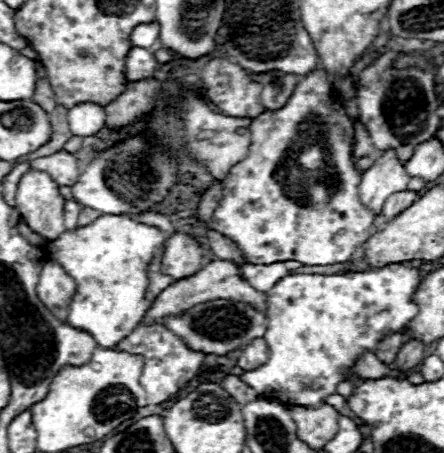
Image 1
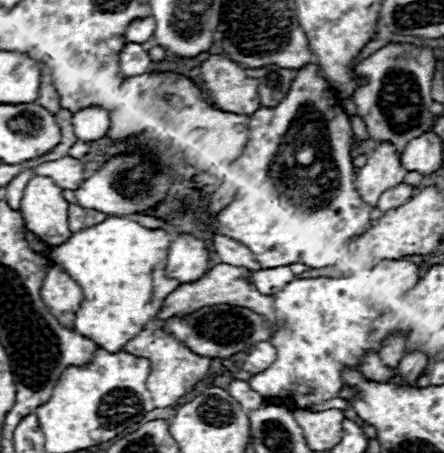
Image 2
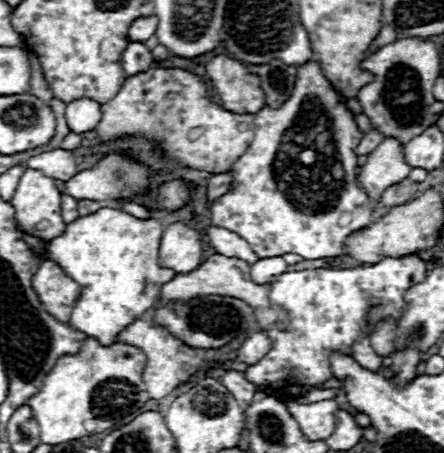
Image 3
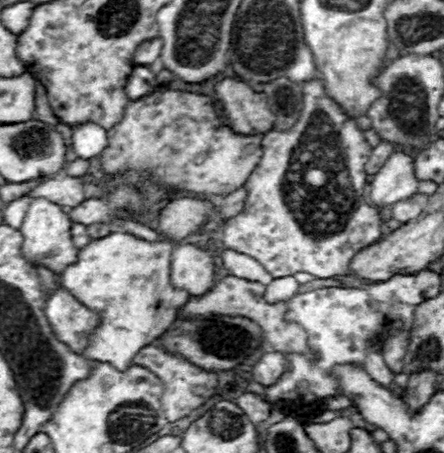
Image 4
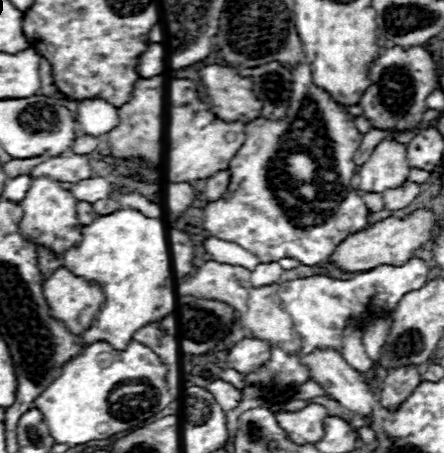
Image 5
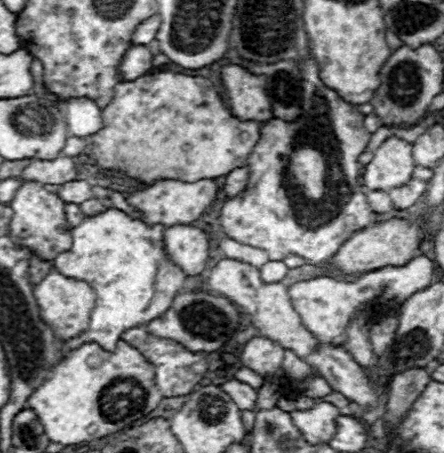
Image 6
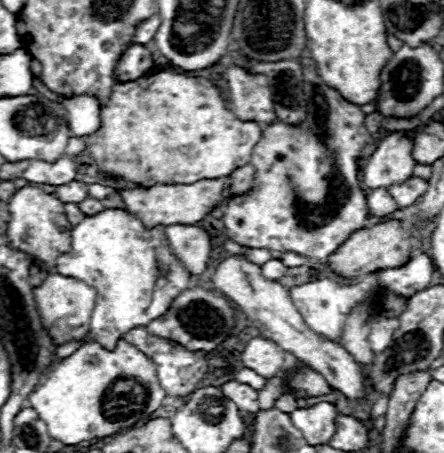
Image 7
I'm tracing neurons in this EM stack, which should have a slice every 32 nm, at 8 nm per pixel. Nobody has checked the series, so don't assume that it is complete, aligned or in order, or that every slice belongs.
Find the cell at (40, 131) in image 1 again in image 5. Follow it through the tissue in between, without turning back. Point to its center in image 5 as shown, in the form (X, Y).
(37, 126)

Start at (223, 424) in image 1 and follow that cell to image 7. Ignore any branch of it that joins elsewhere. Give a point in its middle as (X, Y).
(205, 426)

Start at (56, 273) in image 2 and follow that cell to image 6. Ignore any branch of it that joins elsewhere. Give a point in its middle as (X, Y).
(57, 295)

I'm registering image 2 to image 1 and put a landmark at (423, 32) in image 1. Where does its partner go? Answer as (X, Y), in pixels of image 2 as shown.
(418, 28)

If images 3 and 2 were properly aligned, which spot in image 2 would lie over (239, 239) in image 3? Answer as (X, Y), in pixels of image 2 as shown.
(246, 248)

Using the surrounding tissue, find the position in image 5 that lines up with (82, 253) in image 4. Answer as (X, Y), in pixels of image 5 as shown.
(86, 231)

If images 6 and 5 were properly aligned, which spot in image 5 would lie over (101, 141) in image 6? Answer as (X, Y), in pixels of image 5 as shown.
(117, 139)

